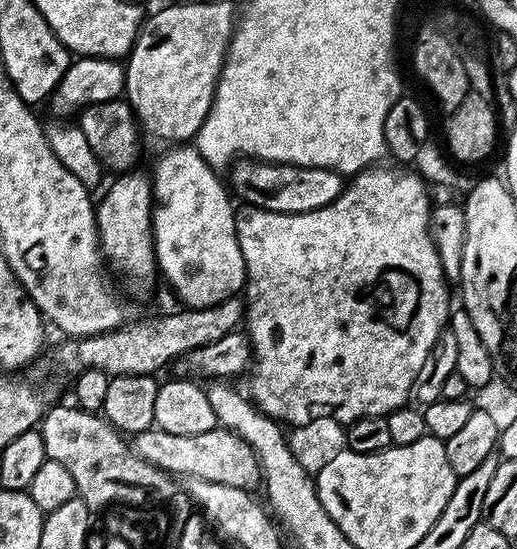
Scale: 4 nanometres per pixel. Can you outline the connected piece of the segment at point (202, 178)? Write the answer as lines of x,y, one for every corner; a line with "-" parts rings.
173,146
165,152
157,160
157,165
151,171
151,179
153,181
153,249
157,255
157,266
163,280
173,287
173,292
182,301
180,302
186,308
206,308
213,306
223,300
230,300
233,296
238,295
245,286
245,263
243,262
243,250
239,250
239,238
235,230
235,222
237,221
237,212
233,208
234,201
231,199
231,192
223,183
215,169
198,154
196,147
193,146

